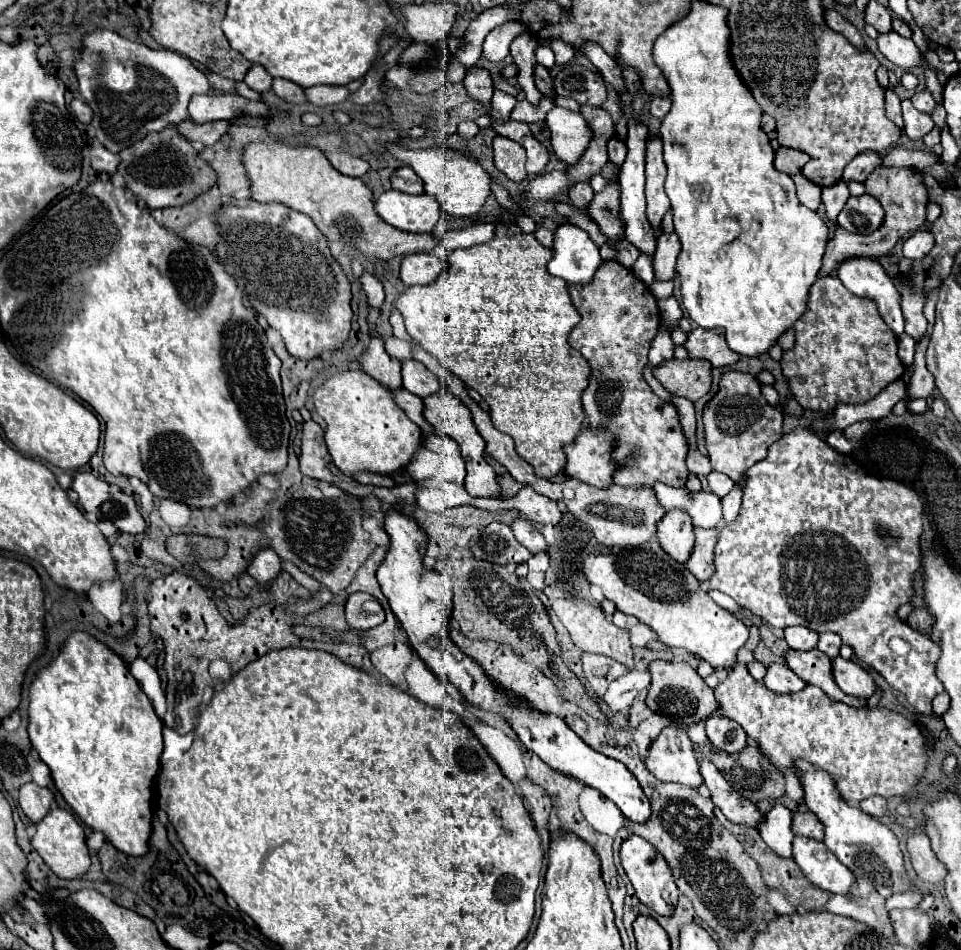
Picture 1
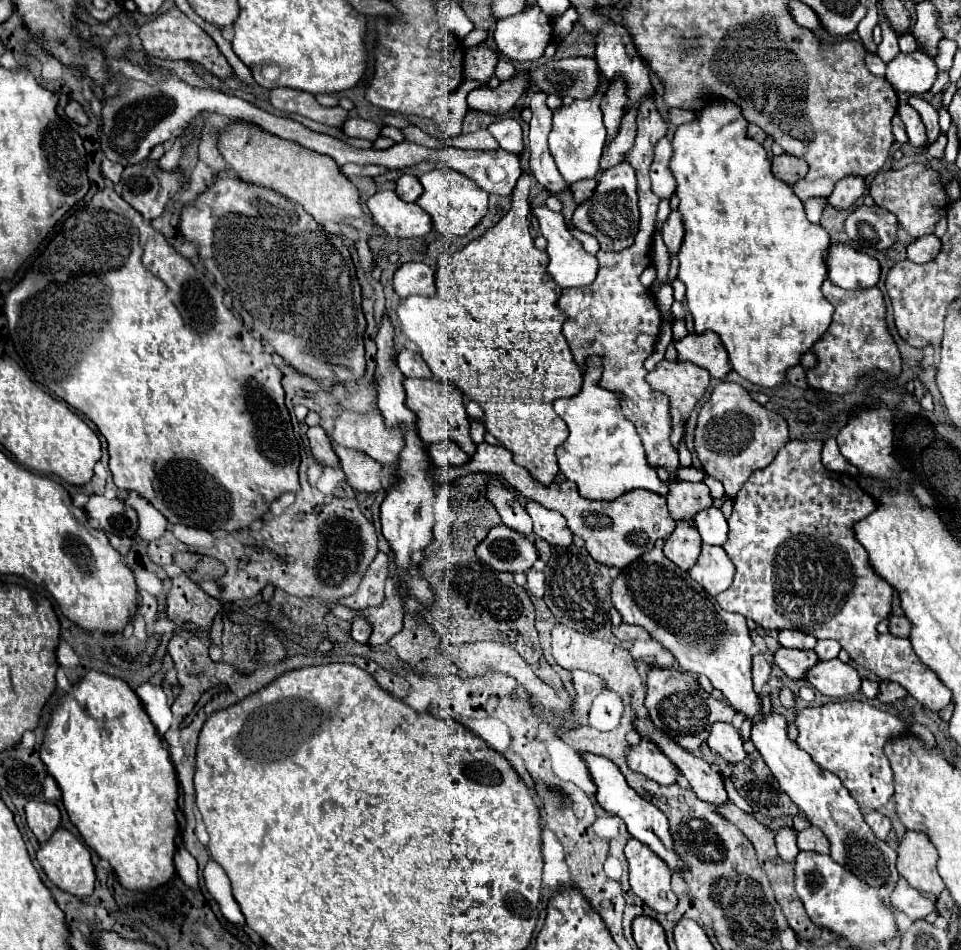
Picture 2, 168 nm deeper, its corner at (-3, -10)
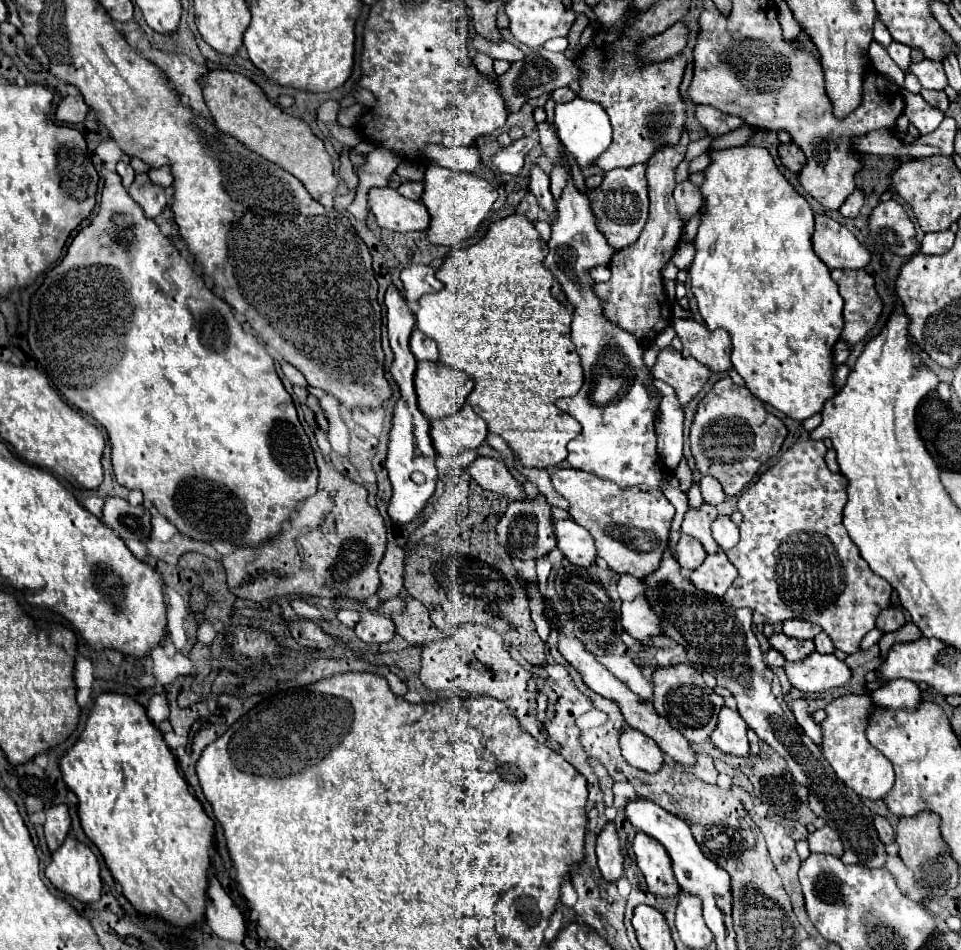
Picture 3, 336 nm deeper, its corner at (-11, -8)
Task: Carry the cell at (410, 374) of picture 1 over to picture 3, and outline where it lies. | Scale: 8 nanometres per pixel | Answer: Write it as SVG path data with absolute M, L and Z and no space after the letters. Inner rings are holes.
M420 331L412 333L412 337L410 337L410 351L414 353L416 361L432 361L432 363L438 361L438 347L436 347L436 343L430 337L426 337L424 333L420 333Z

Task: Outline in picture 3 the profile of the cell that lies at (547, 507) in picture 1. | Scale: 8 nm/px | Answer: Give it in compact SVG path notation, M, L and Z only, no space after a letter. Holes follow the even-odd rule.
M554 519L552 525L562 555L568 557L576 567L590 567L596 559L596 547L590 533L572 519Z

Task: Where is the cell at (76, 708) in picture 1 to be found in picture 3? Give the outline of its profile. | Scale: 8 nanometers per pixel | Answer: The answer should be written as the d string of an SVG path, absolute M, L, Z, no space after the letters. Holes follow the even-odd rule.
M100 693L94 701L94 707L86 719L86 727L80 735L80 739L60 757L60 771L62 771L62 779L64 783L76 793L78 797L78 817L82 821L82 829L88 835L88 839L98 847L98 851L102 853L112 877L122 885L122 893L124 897L142 913L152 915L152 917L160 917L172 925L180 925L180 927L188 927L192 923L200 923L204 919L204 911L206 911L206 887L208 887L208 869L210 869L210 855L208 855L208 847L212 843L212 833L214 833L214 823L212 819L204 813L202 805L194 799L194 795L190 793L188 783L184 781L184 777L178 773L178 761L174 757L174 753L170 751L170 747L166 745L162 733L152 725L152 721L146 717L146 711L140 703L136 703L130 695L120 695L120 693Z

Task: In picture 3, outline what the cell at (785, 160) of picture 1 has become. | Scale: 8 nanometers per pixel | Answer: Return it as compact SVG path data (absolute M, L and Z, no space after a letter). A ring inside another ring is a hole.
M788 143L788 145L780 145L778 147L778 153L780 153L780 161L782 165L792 171L792 173L800 173L800 169L806 165L806 157L802 153L802 149L794 143Z

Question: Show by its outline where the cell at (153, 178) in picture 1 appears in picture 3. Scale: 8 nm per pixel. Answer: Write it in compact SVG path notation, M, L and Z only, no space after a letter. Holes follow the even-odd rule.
M138 173L134 183L128 189L130 197L144 209L146 217L154 219L156 215L160 215L166 207L166 197L164 197L164 189L160 189L158 185L152 185L152 181L148 179L146 173Z

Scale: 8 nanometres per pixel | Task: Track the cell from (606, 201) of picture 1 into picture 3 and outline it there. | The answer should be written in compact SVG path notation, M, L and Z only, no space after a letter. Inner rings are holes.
M632 165L626 169L612 169L604 175L604 181L594 191L588 191L590 209L596 217L596 227L604 237L608 237L608 243L614 249L624 249L632 243L636 243L636 237L640 237L642 227L648 219L648 191L646 191L646 177L644 177L644 165Z

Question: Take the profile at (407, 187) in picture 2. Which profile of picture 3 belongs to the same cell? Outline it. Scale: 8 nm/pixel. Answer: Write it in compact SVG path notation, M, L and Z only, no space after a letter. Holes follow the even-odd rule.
M406 181L398 187L398 193L408 197L408 199L420 199L422 197L422 189L424 189L424 183L422 181Z

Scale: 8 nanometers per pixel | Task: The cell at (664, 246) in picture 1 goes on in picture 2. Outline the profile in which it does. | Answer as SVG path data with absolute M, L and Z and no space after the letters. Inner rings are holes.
M674 209L670 211L664 227L662 227L662 239L668 245L670 253L678 253L680 245L682 245L682 237L684 237L684 227L682 227L682 217L680 211Z

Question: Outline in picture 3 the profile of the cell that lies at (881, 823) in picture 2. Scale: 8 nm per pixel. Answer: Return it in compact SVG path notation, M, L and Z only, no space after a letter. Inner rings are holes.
M876 815L876 817L874 817L874 827L876 827L880 839L882 839L886 845L894 841L894 829L892 829L892 825L886 821L886 817Z

